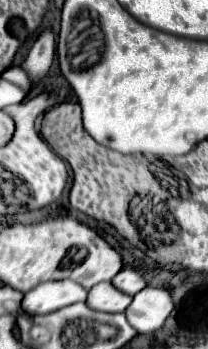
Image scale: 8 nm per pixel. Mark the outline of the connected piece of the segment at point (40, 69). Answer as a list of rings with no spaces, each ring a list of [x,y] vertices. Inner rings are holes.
[[[45,27],[41,31],[41,35],[37,37],[37,41],[33,43],[33,47],[31,47],[31,51],[23,63],[23,69],[31,81],[39,81],[45,77],[45,73],[49,71],[51,61],[53,61],[53,51],[55,51],[53,29]]]

